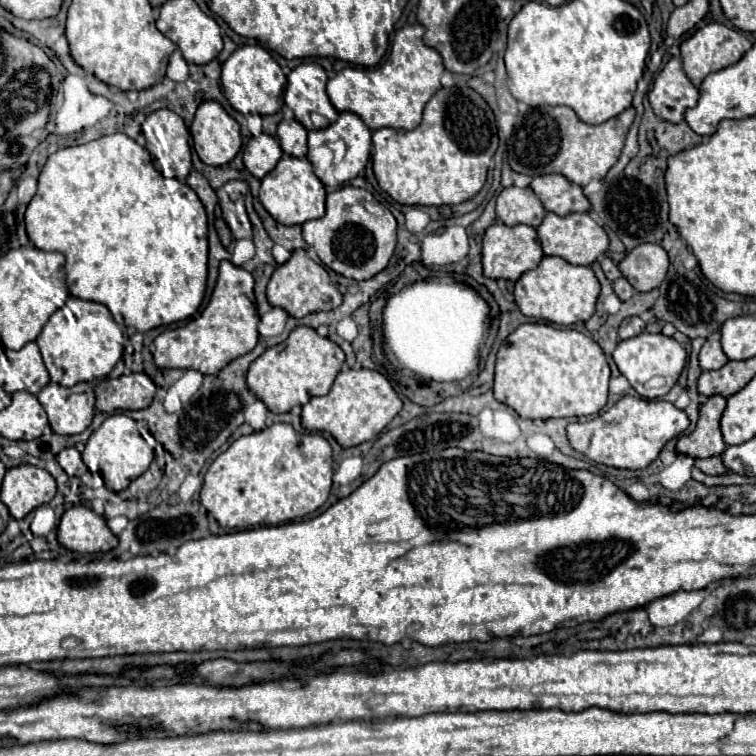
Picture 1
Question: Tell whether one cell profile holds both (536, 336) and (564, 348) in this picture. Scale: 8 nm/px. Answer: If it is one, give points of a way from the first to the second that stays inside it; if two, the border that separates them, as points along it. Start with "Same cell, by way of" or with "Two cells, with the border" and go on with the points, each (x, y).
Same cell, by way of (550, 342)

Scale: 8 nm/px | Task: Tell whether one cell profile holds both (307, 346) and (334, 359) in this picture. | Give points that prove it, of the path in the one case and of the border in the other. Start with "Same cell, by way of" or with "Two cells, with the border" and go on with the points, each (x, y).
Same cell, by way of (322, 370), (333, 361)

